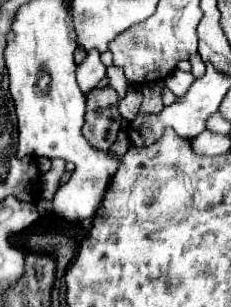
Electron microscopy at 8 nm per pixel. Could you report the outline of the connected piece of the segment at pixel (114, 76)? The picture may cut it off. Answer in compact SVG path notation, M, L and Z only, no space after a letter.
M110 66L110 68L106 68L106 76L108 76L108 80L110 80L110 88L112 90L116 90L116 94L118 94L118 100L122 102L122 98L126 96L126 92L128 92L128 82L126 82L126 76L124 76L124 70L122 68L116 68L116 66Z

